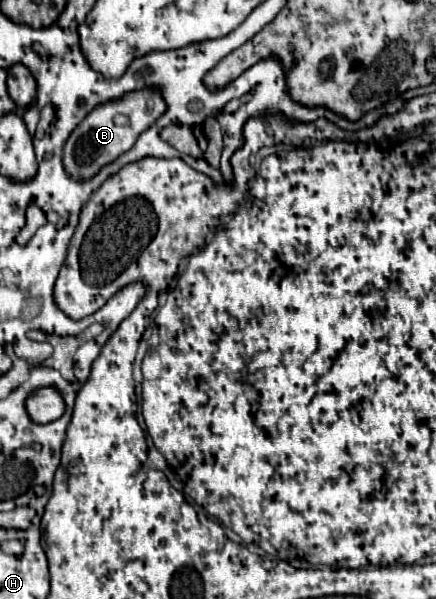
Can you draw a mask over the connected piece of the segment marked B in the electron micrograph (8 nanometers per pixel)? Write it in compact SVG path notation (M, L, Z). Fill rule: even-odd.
M143 89L133 91L117 101L109 101L105 105L97 105L71 133L63 149L63 165L69 177L77 181L89 181L95 177L105 165L113 163L119 155L129 151L137 137L165 111L165 101L157 91ZM123 115L125 119L119 119Z

